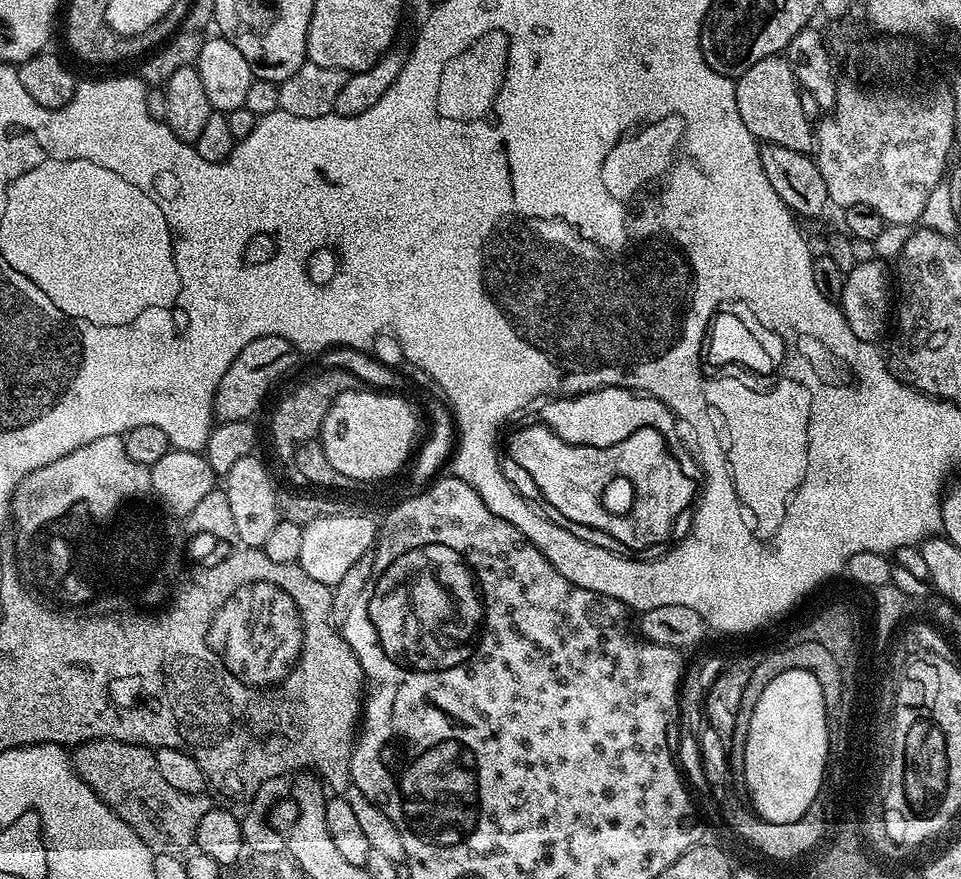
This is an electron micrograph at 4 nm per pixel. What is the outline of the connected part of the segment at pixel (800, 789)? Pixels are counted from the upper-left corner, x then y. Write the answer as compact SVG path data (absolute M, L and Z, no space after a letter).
M788 668L780 671L777 676L769 682L765 689L762 690L761 697L754 706L753 716L750 718L750 728L748 737L744 746L744 766L745 772L742 775L742 782L748 787L748 792L752 795L751 807L761 819L772 817L772 820L792 820L792 817L799 816L804 811L804 805L808 804L808 800L812 799L812 795L816 792L816 785L820 779L820 767L824 760L824 719L823 708L821 707L820 688L816 685L816 680L812 676L805 675L805 669Z

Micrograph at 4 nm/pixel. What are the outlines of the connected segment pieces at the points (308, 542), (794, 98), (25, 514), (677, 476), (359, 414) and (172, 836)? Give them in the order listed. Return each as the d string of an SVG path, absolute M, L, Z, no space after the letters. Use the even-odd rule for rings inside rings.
M371 515L366 516L323 516L314 522L303 525L304 533L302 534L302 554L298 561L300 568L310 574L310 578L315 578L317 582L334 586L342 582L342 577L358 558L369 555L373 551L378 535L377 521L372 521Z
M781 54L762 58L762 62L754 62L746 74L735 77L735 81L738 114L742 114L746 130L750 130L757 141L786 146L799 152L813 151L814 124L806 118L806 110L802 110L802 89L794 78L794 70L790 70L787 56Z
M120 436L94 438L94 442L86 442L86 446L78 446L70 454L25 476L12 495L10 520L13 525L16 523L15 531L19 535L34 536L39 528L46 526L46 522L54 522L75 509L77 500L86 500L96 512L105 513L121 497L140 493L148 485L152 485L151 471L130 462Z
M533 422L518 429L509 438L508 452L513 462L532 479L533 486L544 495L545 502L554 511L562 512L565 516L563 519L569 525L581 524L584 528L605 532L614 543L624 548L652 548L671 534L676 519L684 511L689 511L698 496L698 478L685 473L682 461L685 453L680 449L677 438L675 433L650 426L642 427L610 444L582 446L566 442L546 425Z
M353 390L344 392L332 403L326 418L320 427L318 437L320 444L326 450L326 458L330 458L330 466L334 470L341 471L349 480L366 480L369 482L381 482L387 476L392 476L404 463L409 463L414 452L412 439L416 436L416 416L412 408L400 396L387 396L380 390Z
M87 740L85 744L75 745L70 759L76 773L96 791L96 797L114 815L122 818L122 822L126 822L126 826L130 826L130 830L134 830L134 834L138 834L138 838L142 838L144 845L153 854L183 857L189 851L187 848L193 847L198 822L202 822L202 814L206 814L214 807L214 800L211 800L204 792L182 794L182 790L174 790L174 786L170 786L170 782L166 782L166 778L162 778L162 770L158 770L158 762L153 749L145 745L127 744L121 740Z

